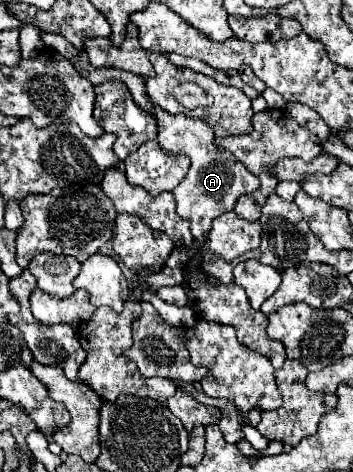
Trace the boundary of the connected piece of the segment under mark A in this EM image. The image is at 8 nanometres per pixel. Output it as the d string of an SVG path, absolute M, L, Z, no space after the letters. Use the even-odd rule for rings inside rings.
M153 104L153 112L159 126L161 148L171 154L189 156L191 160L191 168L183 182L173 190L173 196L177 202L177 214L191 222L193 238L203 240L211 230L211 220L215 220L223 212L233 210L233 204L241 194L259 188L259 180L251 176L251 172L243 164L239 164L235 156L225 150L217 150L213 130L205 124L205 120L187 118L183 114L169 114L157 104Z

